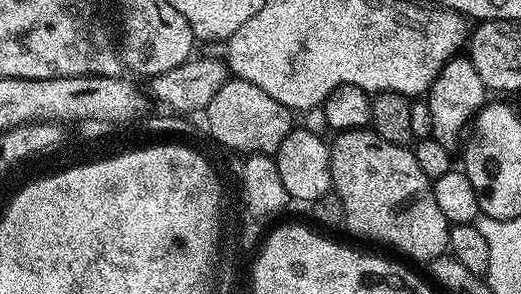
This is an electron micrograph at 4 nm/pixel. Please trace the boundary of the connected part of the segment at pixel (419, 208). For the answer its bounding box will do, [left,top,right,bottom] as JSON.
[330,130,450,263]

